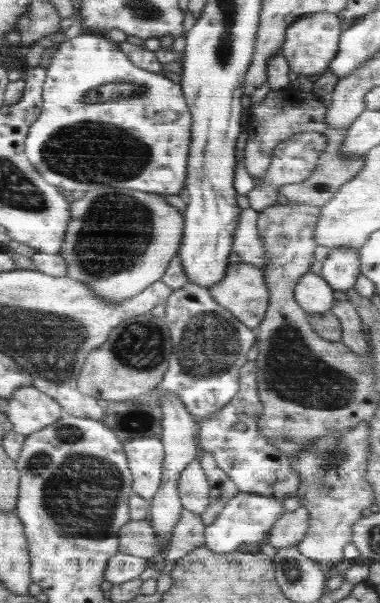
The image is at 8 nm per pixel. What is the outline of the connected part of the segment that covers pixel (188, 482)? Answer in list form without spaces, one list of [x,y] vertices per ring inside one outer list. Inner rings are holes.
[[[198,459],[190,463],[178,478],[178,490],[182,508],[202,516],[208,509],[209,484]]]

